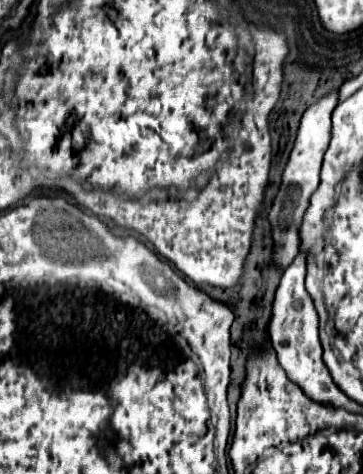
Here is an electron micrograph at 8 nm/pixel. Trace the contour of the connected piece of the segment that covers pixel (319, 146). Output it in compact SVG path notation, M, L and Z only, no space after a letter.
M338 90L322 96L318 102L314 102L302 116L300 122L300 130L294 142L294 148L290 152L288 164L284 168L282 174L282 186L280 192L276 194L274 206L270 210L270 224L272 224L272 238L274 238L274 262L278 262L282 268L286 268L298 254L298 228L302 222L302 214L308 208L308 200L310 194L318 188L320 184L320 164L322 164L322 156L328 148L330 136L332 136L332 122L330 122L330 114L338 104Z

